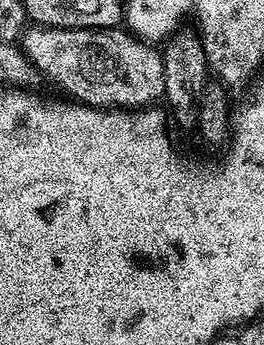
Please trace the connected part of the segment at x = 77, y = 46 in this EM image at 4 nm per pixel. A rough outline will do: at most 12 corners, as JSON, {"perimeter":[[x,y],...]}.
{"perimeter":[[29,25],[19,46],[89,107],[164,96],[162,52],[120,26]]}

